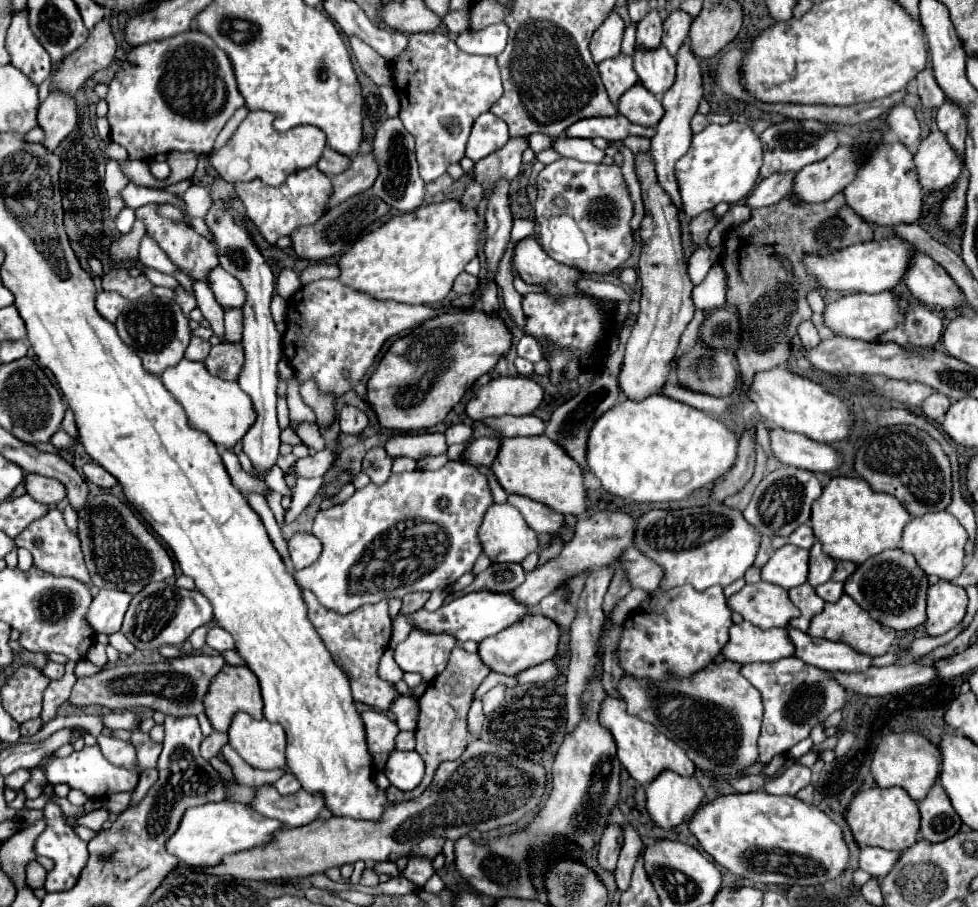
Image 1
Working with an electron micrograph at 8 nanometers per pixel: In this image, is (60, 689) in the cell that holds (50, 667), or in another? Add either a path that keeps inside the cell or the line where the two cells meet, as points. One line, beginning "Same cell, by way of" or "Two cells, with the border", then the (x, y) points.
Two cells, with the border (51, 682), (63, 677), (65, 671), (64, 665)

